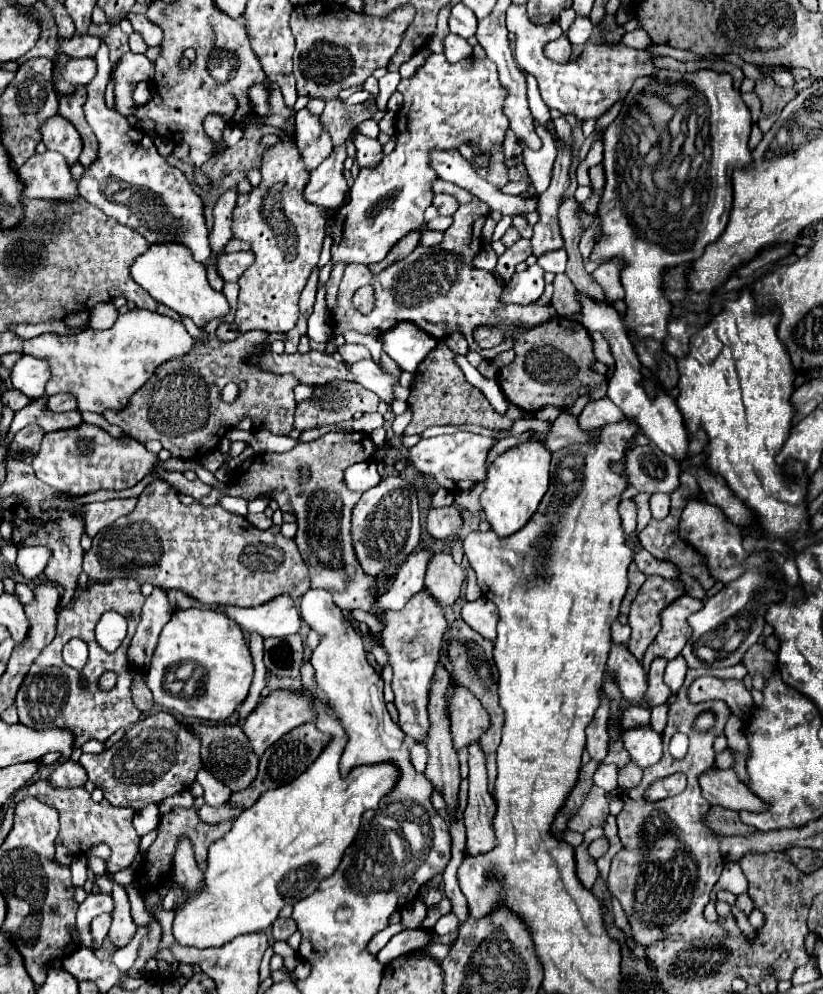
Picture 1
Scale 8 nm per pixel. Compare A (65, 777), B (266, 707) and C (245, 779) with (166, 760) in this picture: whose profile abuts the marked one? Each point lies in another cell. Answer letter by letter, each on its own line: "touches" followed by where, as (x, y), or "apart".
A: touches (84, 769)
B: apart
C: touches (198, 743)

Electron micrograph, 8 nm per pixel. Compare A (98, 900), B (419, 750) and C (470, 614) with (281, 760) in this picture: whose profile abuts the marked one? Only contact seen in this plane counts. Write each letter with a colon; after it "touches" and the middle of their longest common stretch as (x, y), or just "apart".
A: apart
B: apart
C: apart

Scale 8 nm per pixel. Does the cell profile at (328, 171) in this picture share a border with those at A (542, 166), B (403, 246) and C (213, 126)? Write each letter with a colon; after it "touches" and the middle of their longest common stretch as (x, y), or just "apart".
A: apart
B: apart
C: apart

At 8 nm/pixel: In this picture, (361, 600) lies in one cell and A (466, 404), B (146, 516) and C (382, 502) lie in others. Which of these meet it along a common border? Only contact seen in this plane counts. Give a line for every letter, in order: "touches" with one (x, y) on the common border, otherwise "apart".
A: apart
B: touches (304, 561)
C: touches (352, 543)

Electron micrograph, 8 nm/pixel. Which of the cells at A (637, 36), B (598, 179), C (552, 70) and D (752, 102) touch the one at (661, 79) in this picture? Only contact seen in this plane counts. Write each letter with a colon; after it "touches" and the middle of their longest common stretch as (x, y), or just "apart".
A: apart
B: touches (604, 176)
C: touches (635, 80)
D: touches (747, 107)

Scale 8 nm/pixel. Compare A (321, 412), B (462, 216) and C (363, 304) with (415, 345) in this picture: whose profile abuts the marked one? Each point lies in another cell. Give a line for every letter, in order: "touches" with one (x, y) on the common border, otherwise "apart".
A: apart
B: touches (410, 323)
C: apart

